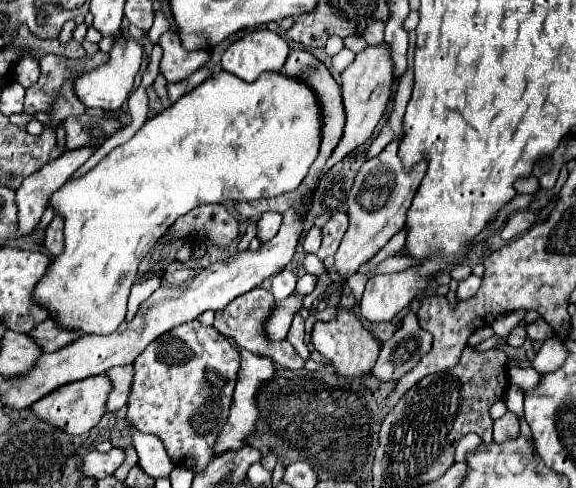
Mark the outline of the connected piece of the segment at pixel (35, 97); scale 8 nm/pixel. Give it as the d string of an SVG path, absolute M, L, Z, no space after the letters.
M97 52L97 54L87 54L81 60L75 60L75 66L71 66L71 58L63 58L63 56L55 56L55 54L47 54L43 58L39 58L39 66L41 66L41 76L39 80L27 88L25 94L25 114L33 114L37 110L47 112L53 104L53 100L57 98L63 82L71 76L81 76L83 72L97 68L99 64L107 62L107 54L105 52Z

